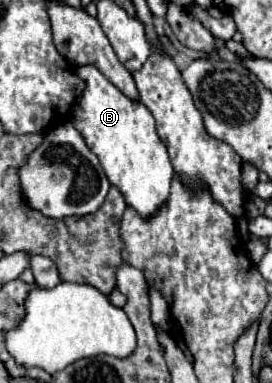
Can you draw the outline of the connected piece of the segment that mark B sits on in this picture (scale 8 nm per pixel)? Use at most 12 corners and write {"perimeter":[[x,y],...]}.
{"perimeter":[[80,66],[72,124],[150,220],[174,170],[142,102]]}

